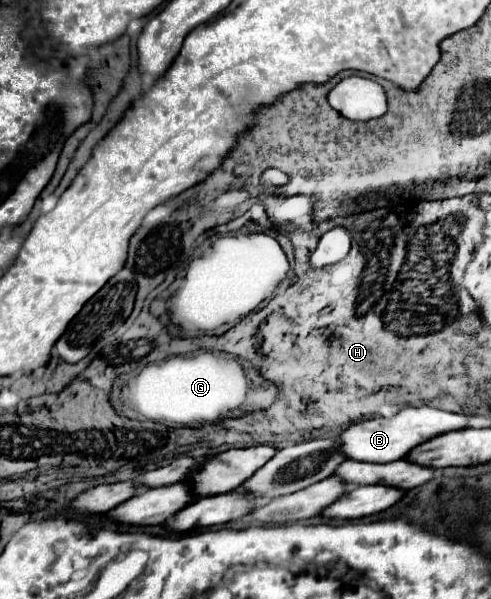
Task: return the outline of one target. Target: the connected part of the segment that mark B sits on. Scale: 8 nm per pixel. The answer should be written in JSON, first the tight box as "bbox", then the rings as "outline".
{"bbox":[339,406,471,462],"outline":[[[419,406],[419,408],[403,408],[395,418],[371,418],[365,422],[357,422],[349,426],[341,436],[339,442],[343,442],[343,454],[351,460],[363,460],[363,462],[395,462],[405,458],[415,446],[441,436],[445,432],[463,430],[469,424],[471,414],[465,412],[445,412],[431,406]]]}

